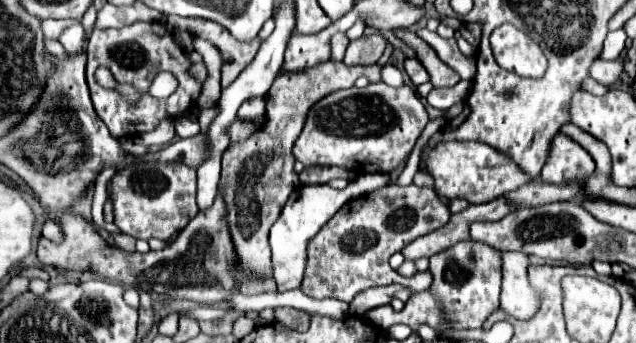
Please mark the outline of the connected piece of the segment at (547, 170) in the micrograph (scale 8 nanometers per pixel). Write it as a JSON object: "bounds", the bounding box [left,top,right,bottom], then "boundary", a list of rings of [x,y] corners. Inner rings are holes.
{"bounds":[541,134,593,184],"boundary":[[[555,134],[551,140],[547,162],[541,170],[541,182],[567,184],[571,180],[585,180],[593,174],[593,158],[585,148],[565,134]]]}

